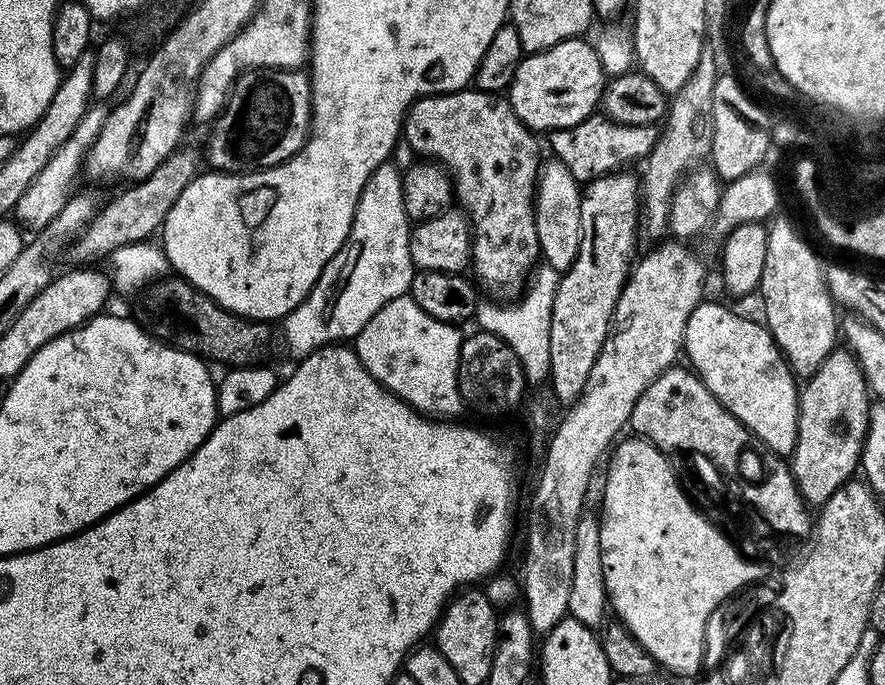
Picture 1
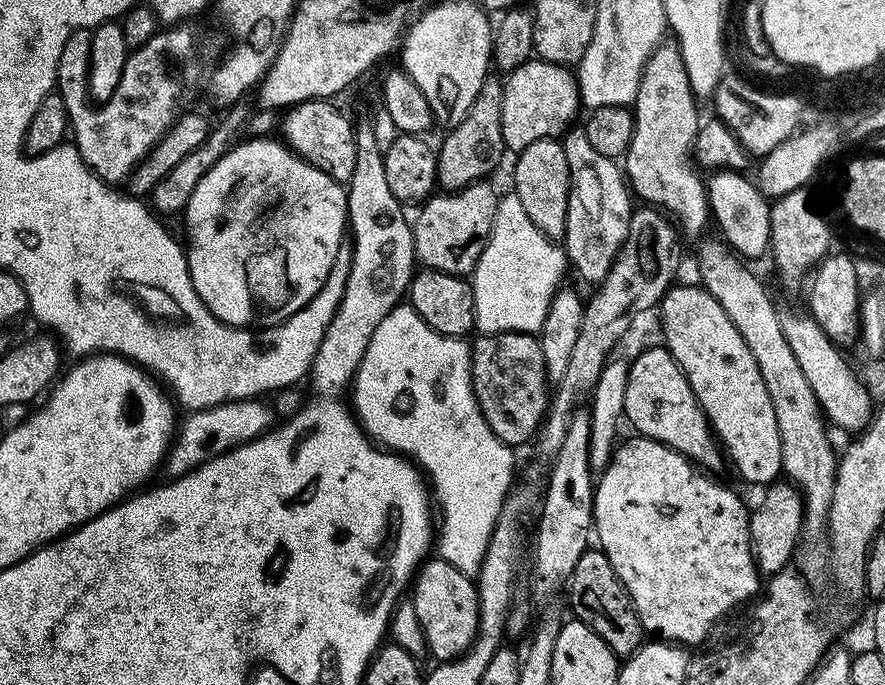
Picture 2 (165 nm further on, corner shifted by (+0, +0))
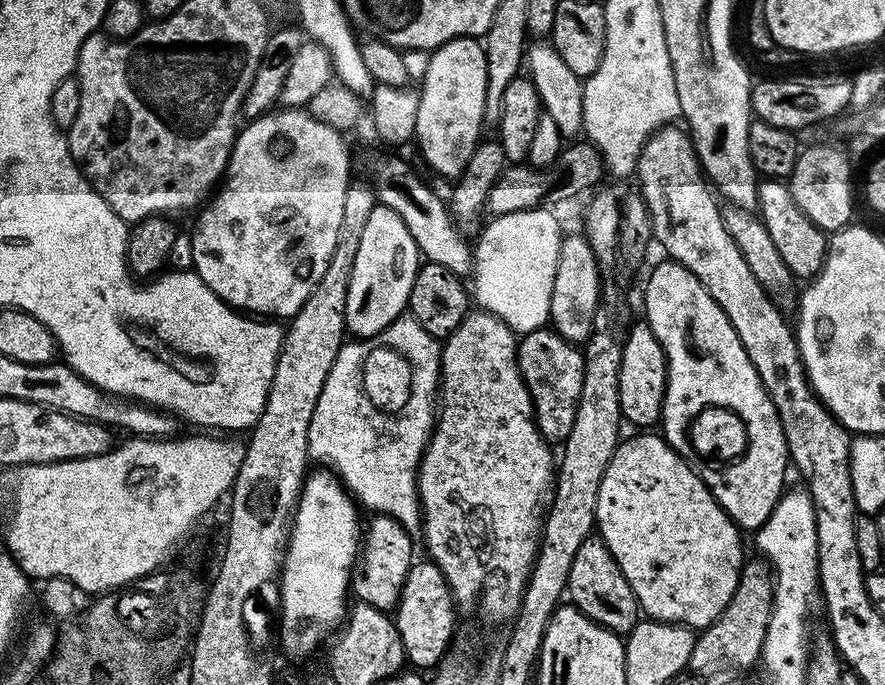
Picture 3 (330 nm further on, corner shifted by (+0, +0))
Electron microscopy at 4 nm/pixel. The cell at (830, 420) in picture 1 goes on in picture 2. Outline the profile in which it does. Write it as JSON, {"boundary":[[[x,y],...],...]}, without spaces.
{"boundary":[[[773,482],[763,489],[760,505],[751,509],[748,517],[748,538],[752,542],[752,554],[761,573],[775,574],[785,571],[793,563],[804,531],[804,500],[791,482]]]}

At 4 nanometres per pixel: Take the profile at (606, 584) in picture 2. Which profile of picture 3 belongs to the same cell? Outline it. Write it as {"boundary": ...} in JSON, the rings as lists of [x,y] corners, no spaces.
{"boundary":[[[596,534],[582,542],[582,546],[578,546],[578,554],[574,554],[566,596],[567,599],[572,599],[569,600],[571,607],[586,614],[586,618],[590,618],[595,624],[600,624],[617,634],[632,632],[634,626],[642,619],[642,609],[636,601],[630,582],[626,582],[614,554],[610,554],[604,541]]]}

